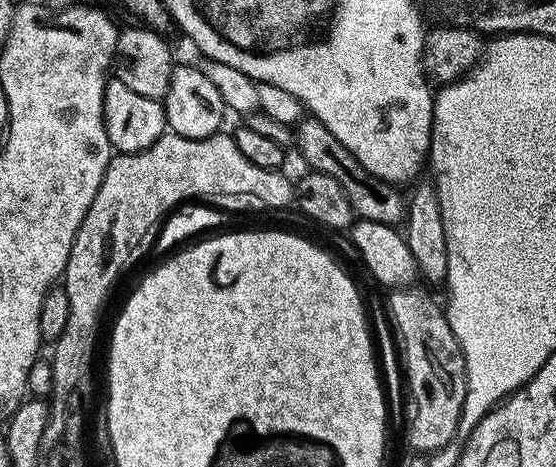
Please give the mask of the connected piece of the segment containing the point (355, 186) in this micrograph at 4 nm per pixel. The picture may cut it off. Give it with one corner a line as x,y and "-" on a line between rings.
313,116
304,117
297,127
298,146
300,156
308,162
307,166
312,171
324,173
341,184
341,189
348,197
349,204
360,219
373,220
377,224
393,227
398,227
404,221
404,195
399,195
395,191
398,189
392,183
381,180
373,176
373,172
366,170
357,160
357,156
353,156
353,152
349,152
349,148
345,148
345,144
341,144
341,140
337,140
337,136
333,136
333,132
329,132
329,128
321,124
321,120

